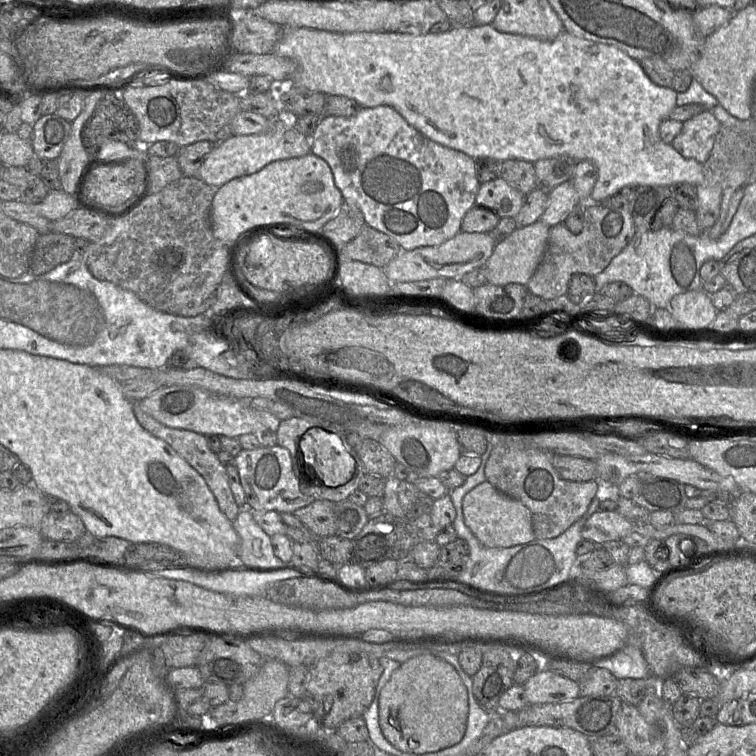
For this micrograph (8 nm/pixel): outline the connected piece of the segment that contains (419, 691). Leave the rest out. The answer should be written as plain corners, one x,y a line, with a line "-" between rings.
434,654
412,657
394,670
379,695
379,724
385,738
404,752
438,752
460,743
469,715
467,688
451,664

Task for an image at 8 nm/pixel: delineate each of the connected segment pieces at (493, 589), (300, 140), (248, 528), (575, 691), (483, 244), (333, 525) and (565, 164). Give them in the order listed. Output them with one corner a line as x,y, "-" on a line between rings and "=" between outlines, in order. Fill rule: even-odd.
481,463
476,473
467,476
465,482
450,489
450,497
456,510
453,527
458,538
465,540
469,546
469,560
465,570
459,575
459,584
476,596
485,596
496,603
517,602
523,598
546,595
569,586
577,567
577,546
583,540
581,531
586,521
601,510
601,496
591,501
586,513
572,524
565,532
552,539
534,539
533,541
509,548
488,548
481,544
477,537
466,526
463,517
462,501
474,487
486,480
485,463
=
284,117
270,120
272,127
264,133
231,135
215,144
198,170
197,177
218,188
234,178
256,173
271,162
302,157
311,152
310,137
301,133
290,121
=
242,507
232,524
239,536
238,556
243,568
271,571
290,565
274,554
271,537
256,523
251,509
=
542,668
523,684
530,704
563,703
580,696
579,683
=
460,231
454,237
437,246
402,250
386,266
384,271
392,282
420,281
436,277
461,279
463,275
485,265
497,243
490,233
=
316,499
306,507
295,510
297,517
319,539
337,534
336,503
=
568,156
545,158
533,163
536,188
549,194
556,186
570,180
577,161

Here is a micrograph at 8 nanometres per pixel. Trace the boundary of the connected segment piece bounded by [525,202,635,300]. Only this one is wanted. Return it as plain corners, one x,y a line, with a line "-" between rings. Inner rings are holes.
587,202
583,205
583,228
574,234
564,224
550,227
547,248
536,271
525,285
526,290
550,300
567,294
571,276
583,273
596,276
601,273
631,241
635,234
629,210

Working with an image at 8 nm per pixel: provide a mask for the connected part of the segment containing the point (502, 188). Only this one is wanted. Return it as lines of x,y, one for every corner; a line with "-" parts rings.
503,178
480,184
475,205
494,212
498,217
515,217
526,195
510,186

